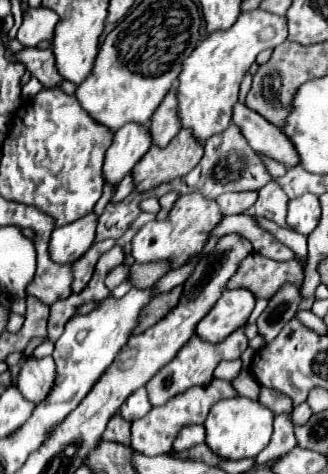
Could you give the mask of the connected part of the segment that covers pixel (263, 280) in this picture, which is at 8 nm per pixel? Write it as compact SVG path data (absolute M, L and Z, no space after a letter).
M253 252L239 264L239 270L231 276L231 282L227 282L227 290L245 288L245 290L251 290L255 298L267 298L269 300L285 282L303 282L303 270L301 270L297 260L277 262L277 260L271 260L271 258L265 258L257 252Z

